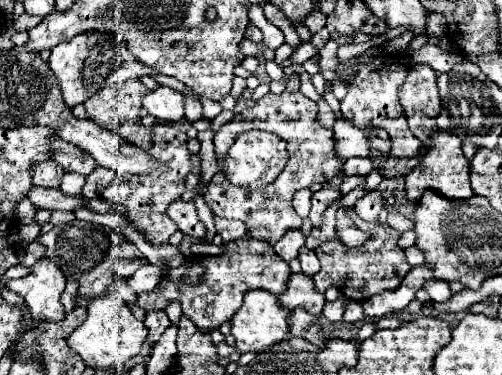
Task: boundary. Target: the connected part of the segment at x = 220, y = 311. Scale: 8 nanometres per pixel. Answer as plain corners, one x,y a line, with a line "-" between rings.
243,236
239,240
223,244
221,252
217,256
211,256
211,262
203,262
203,274
199,284
183,282
183,278
187,276
187,266
169,268
163,272
163,276
167,278
163,286
139,294
137,300
127,306
137,306
145,312
159,312
165,310
167,304
179,302
183,308
183,316
187,316
201,332
211,332
219,328
223,322
229,322
229,316
239,308
245,292
261,288
271,294
279,294
283,292
283,280
287,280
289,274
289,264
275,256
273,246
269,242

